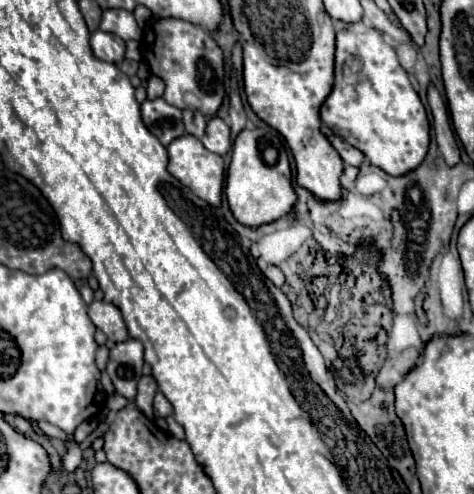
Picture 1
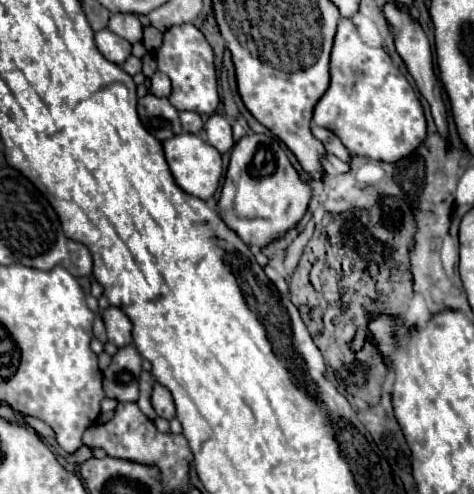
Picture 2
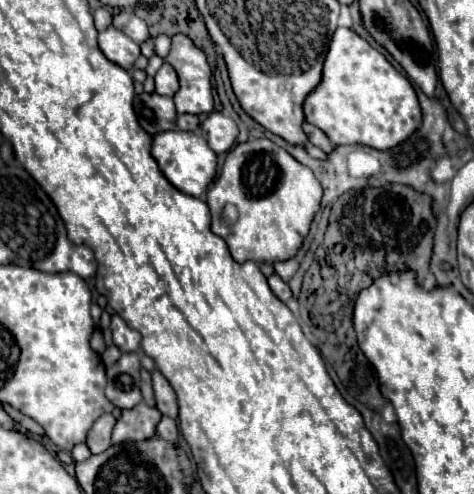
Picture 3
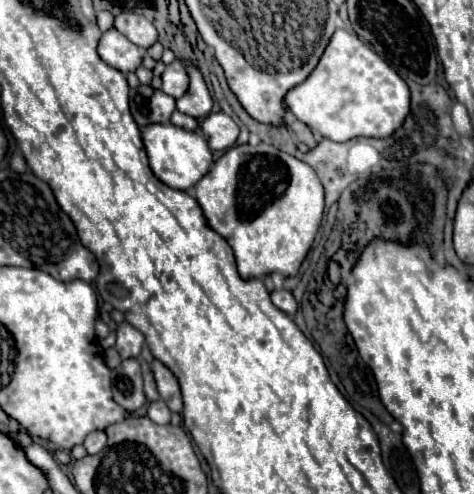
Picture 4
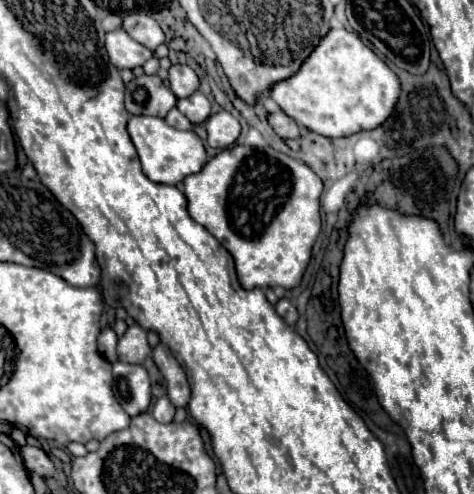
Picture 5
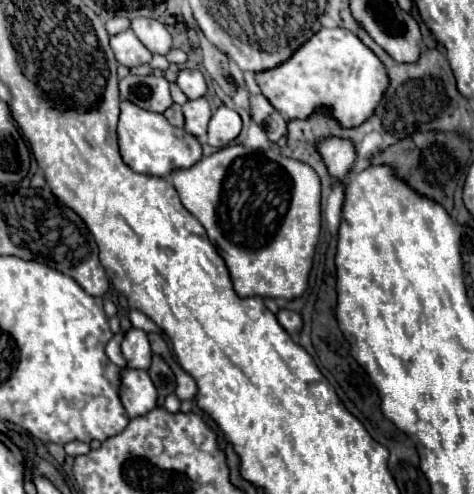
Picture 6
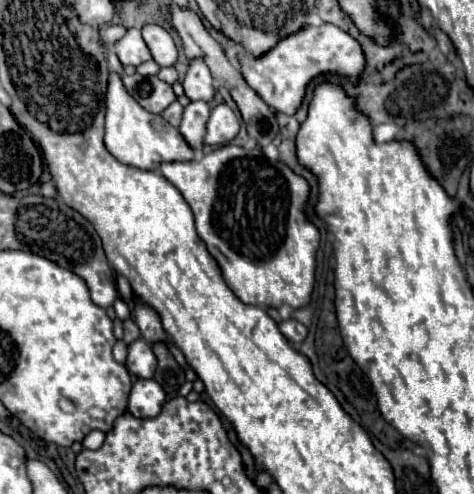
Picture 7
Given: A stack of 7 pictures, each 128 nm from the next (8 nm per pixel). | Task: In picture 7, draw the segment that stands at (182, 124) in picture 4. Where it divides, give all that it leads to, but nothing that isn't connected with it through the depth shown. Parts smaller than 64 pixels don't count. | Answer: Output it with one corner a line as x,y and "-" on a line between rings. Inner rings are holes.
178,100
172,102
172,104
162,112
162,116
164,116
174,128
178,128
180,122
182,122
182,106
180,106
180,102
178,102

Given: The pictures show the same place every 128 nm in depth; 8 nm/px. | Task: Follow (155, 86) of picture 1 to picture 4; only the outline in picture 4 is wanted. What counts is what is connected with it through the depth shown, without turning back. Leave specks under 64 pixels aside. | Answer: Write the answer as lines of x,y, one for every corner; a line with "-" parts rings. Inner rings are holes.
174,60
172,64
166,66
164,74
162,74
162,92
172,96
172,98
180,98
188,88
188,74
182,66
180,60

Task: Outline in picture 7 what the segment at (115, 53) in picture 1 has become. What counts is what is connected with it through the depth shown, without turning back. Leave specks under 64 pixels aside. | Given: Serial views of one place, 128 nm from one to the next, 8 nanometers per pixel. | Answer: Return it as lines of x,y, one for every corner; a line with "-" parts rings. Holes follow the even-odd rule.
130,28
124,34
124,38
114,44
114,52
124,66
140,66
142,62
152,58
148,46
144,44
144,40
140,36
140,30
136,30
136,28

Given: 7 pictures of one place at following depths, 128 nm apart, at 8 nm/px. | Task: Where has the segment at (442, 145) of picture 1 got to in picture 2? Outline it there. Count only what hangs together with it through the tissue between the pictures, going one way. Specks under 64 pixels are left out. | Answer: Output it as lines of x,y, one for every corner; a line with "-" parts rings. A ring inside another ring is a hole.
392,2
386,4
386,6
382,8
382,12
384,12
388,24
396,30
396,50
398,50
398,54
402,56
402,60
406,62
406,68
408,68
408,72
412,74
412,78
414,78
414,82
416,82
420,94
428,100
430,110
432,110
432,118
434,118
434,122
436,122
436,128
438,128
440,136
442,136
442,138
448,138
448,128
446,128
446,106
444,106
444,100
442,100
442,88
440,88
440,84
438,84
438,80
436,80
436,76
434,76
430,42
428,42
424,30
420,28
420,24
418,24
416,20
410,18
408,12
404,12
400,6
396,6
396,4
392,4

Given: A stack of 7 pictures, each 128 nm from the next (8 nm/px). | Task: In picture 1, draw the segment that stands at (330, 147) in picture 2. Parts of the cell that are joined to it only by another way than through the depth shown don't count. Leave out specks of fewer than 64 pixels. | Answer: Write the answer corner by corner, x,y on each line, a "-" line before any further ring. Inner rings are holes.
322,126
322,130
324,130
324,134
330,138
332,146
338,150
338,154
342,156
342,160
344,160
346,164
350,164
350,166
362,166
362,162
366,160
364,152
360,152
358,148
354,148
354,146
350,146
348,142
340,140
338,136
334,136
334,132
330,132
330,128

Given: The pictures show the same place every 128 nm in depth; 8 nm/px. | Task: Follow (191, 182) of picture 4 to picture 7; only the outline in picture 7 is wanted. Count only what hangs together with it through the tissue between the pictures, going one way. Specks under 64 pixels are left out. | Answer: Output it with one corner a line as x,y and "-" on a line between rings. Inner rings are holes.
118,74
110,76
108,96
106,96
106,136
104,144
108,152
122,164
140,168
140,170
158,170
162,162
168,160
192,160
194,150
182,138
178,128
170,126
160,114
152,114
144,110
122,86

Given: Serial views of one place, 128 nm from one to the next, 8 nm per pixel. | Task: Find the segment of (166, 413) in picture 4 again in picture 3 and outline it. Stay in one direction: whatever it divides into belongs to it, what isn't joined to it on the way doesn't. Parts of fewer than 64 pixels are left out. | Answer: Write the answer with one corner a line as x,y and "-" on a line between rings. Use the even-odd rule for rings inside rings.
144,402
136,404
130,410
122,410
112,432
112,444
122,444
126,440
138,442
154,438
156,424
162,414
156,408
148,408

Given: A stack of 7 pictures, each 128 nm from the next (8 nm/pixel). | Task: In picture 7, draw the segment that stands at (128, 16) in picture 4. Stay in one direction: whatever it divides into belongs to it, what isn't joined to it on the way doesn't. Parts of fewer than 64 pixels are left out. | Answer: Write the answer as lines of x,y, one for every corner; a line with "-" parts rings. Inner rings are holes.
144,24
142,38
152,52
152,58
160,66
174,66
174,62
178,58
178,50
166,28
162,28
158,24

